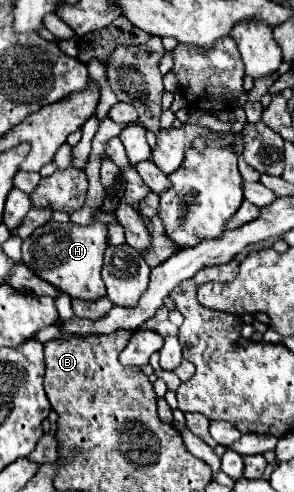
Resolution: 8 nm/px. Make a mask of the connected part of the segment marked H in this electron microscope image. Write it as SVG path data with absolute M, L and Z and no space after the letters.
M91 220L87 226L79 226L73 222L45 222L39 226L27 240L23 240L23 264L31 268L39 278L57 286L61 292L71 298L95 300L105 296L103 280L101 280L101 264L103 252L109 246L109 230L99 220Z

